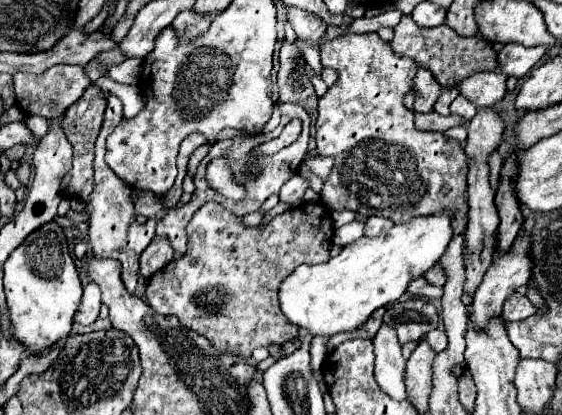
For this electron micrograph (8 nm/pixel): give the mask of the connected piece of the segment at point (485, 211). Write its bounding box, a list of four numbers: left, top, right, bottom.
[463,109,505,295]

